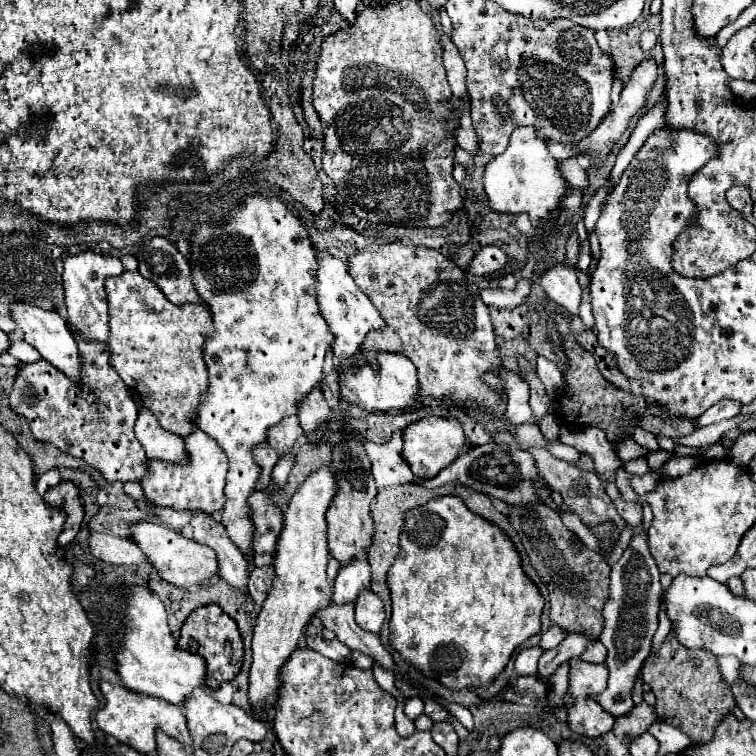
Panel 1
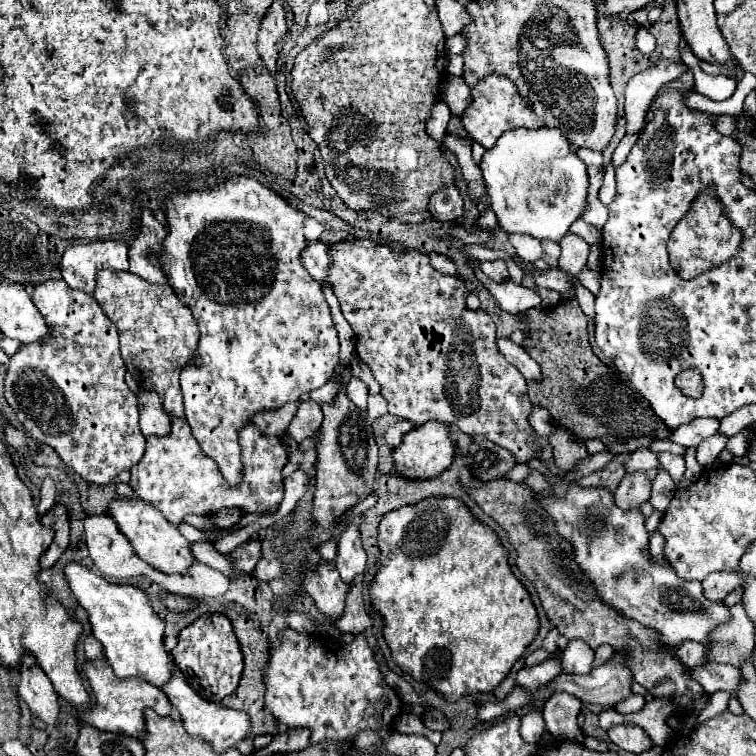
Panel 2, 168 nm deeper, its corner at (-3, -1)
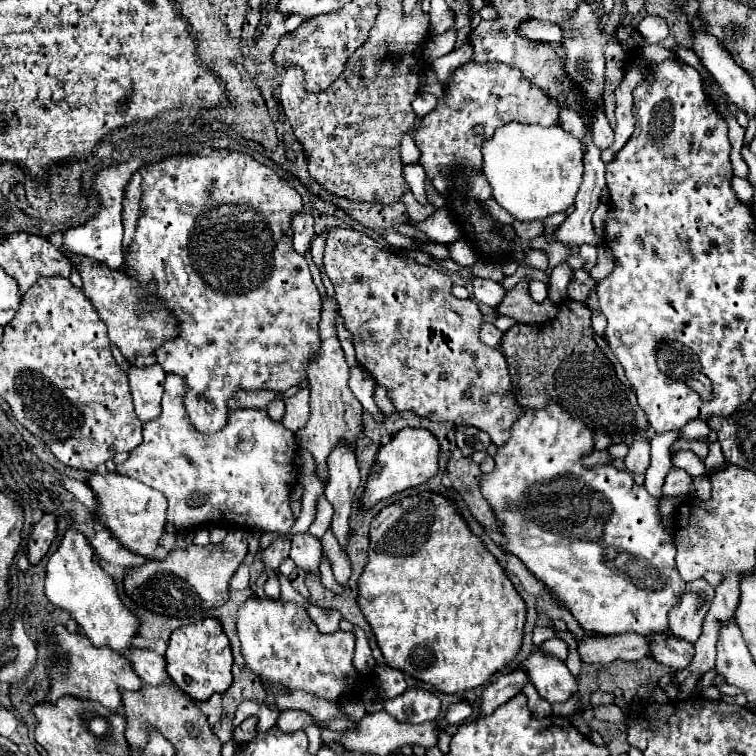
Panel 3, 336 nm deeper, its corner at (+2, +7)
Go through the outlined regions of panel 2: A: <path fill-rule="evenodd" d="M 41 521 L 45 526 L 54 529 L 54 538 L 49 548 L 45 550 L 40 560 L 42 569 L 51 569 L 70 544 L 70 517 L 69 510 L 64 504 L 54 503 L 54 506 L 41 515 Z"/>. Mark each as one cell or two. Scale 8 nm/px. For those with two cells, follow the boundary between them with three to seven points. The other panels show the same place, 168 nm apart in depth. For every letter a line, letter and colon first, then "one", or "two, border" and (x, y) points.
A: one

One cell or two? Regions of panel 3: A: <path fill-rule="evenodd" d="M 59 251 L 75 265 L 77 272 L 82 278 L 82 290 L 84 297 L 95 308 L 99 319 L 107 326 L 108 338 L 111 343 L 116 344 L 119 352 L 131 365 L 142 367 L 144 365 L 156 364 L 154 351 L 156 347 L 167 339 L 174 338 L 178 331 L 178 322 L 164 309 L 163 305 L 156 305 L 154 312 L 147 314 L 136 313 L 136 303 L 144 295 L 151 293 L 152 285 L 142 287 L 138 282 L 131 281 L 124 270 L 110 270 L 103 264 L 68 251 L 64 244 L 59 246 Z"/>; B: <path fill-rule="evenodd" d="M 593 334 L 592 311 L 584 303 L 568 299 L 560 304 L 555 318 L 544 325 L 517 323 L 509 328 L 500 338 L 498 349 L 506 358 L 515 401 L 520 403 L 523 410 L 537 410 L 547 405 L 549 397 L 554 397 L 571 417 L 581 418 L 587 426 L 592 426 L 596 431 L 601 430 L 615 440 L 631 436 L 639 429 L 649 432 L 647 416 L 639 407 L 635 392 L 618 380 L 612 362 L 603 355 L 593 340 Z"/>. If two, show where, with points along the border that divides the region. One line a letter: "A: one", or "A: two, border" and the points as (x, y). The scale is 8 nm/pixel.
A: one
B: one

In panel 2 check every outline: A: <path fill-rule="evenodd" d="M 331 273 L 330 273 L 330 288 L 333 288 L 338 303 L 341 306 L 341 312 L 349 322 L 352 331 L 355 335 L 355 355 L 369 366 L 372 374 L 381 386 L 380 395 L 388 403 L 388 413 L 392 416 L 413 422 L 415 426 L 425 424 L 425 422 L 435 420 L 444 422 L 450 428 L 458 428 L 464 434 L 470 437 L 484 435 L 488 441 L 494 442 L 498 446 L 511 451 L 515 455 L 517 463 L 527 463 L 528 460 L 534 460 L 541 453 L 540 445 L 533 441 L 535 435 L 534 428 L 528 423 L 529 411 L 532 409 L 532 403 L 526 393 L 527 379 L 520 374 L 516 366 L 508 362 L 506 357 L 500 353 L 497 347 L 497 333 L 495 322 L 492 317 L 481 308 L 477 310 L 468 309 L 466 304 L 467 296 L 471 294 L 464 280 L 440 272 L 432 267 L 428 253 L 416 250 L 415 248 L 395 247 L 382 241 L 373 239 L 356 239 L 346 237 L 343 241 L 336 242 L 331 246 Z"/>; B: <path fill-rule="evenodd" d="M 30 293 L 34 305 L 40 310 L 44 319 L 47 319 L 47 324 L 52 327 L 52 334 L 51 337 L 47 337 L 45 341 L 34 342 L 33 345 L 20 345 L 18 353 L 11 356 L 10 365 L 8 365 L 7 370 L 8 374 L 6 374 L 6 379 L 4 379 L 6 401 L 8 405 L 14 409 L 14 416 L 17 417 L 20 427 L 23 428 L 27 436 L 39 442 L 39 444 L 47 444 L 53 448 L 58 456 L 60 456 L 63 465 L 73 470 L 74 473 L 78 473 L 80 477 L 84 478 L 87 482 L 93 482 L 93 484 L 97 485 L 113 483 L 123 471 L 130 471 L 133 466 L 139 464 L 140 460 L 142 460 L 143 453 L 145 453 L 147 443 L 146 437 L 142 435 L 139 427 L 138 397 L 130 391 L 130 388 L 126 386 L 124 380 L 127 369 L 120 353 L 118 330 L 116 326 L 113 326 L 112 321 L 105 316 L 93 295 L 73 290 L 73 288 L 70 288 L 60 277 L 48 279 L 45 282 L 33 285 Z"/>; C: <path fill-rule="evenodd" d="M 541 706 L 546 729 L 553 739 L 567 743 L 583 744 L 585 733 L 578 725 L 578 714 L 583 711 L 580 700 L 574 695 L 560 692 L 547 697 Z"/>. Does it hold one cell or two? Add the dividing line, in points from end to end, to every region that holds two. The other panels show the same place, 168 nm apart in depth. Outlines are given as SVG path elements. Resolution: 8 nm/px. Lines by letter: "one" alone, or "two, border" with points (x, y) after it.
A: one
B: one
C: one

